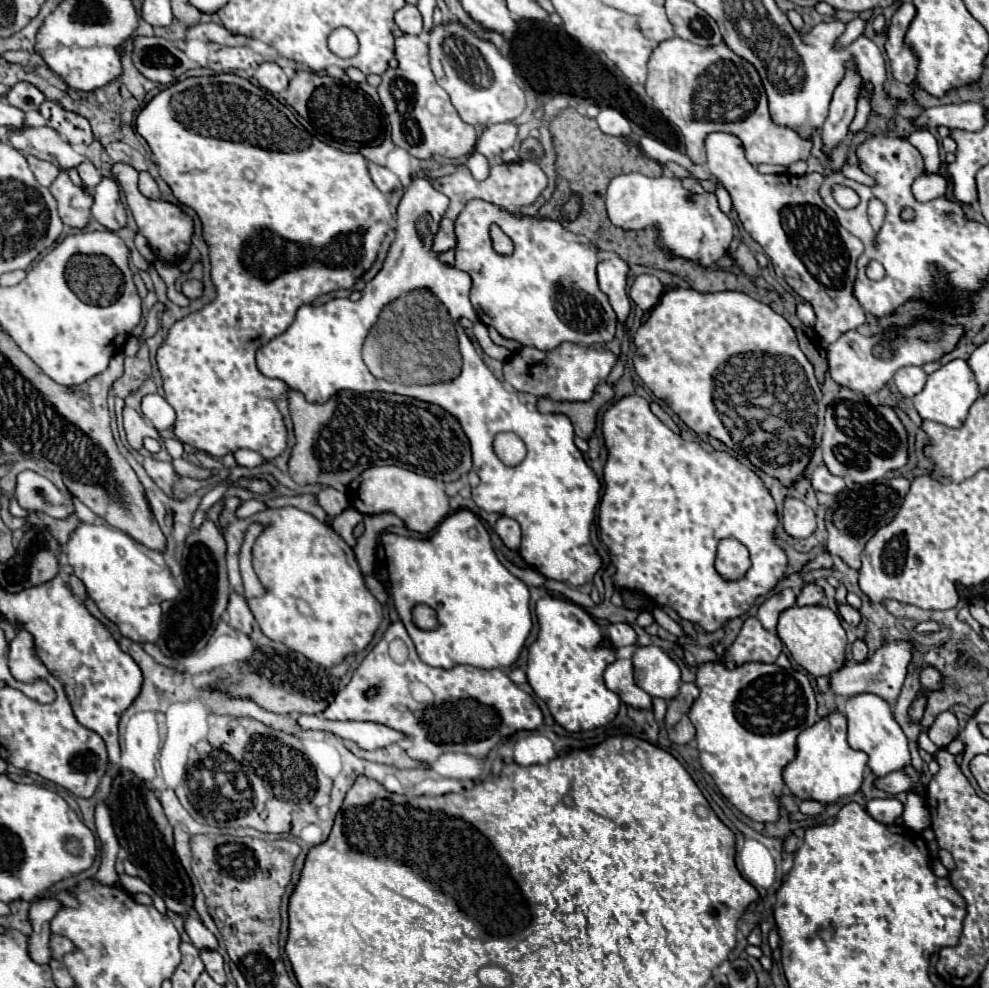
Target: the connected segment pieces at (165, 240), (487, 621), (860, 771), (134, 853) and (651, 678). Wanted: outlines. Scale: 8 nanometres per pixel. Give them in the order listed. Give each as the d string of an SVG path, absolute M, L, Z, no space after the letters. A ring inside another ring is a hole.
M114 163L112 165L112 177L120 183L126 203L134 215L134 221L140 229L140 233L146 237L148 247L156 255L158 261L168 265L178 265L190 251L192 235L194 235L194 221L190 215L186 215L180 205L164 201L164 199L148 199L138 191L138 171L128 163Z
M456 511L448 515L436 531L426 539L414 539L404 535L386 533L380 537L380 545L376 549L376 567L374 575L382 581L386 591L390 593L396 611L402 623L412 637L420 659L432 667L450 669L458 663L468 663L482 669L498 669L510 667L516 663L526 637L532 629L530 615L530 593L528 585L514 577L496 557L490 535L484 529L482 521L472 511ZM416 605L428 605L438 613L438 629L424 631L412 623L412 609Z
M834 711L798 735L796 757L784 769L784 783L798 799L834 803L860 789L866 763L868 755L846 743L846 717L840 711Z
M120 769L110 783L104 803L110 809L112 825L120 841L120 847L124 849L126 859L130 859L136 865L138 877L146 881L166 901L166 907L170 911L180 915L192 911L192 885L184 867L174 855L172 825L168 823L154 791L146 789L146 785L134 773Z
M636 647L634 681L652 697L672 699L680 687L680 669L660 647Z

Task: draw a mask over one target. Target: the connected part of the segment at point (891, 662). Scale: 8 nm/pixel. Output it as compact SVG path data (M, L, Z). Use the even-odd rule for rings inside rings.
M898 639L898 641L886 643L880 649L876 649L866 661L852 663L852 665L846 663L838 671L834 671L830 675L830 689L838 697L852 697L862 691L874 691L894 707L898 701L898 695L900 695L900 689L904 685L906 667L908 667L912 655L914 655L914 641L910 641L910 639Z

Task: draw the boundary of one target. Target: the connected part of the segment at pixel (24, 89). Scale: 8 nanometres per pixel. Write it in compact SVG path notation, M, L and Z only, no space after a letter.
M20 81L16 83L14 87L10 87L8 95L6 95L8 103L22 109L22 111L30 111L30 109L38 109L40 103L46 99L44 93L34 87L32 83L26 83L26 81Z

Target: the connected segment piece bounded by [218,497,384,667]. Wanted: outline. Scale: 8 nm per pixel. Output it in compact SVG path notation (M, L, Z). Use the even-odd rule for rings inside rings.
M224 497L222 505L218 523L228 545L226 565L230 585L238 593L244 593L238 553L246 529L252 523L264 525L264 531L252 547L252 565L266 593L258 599L248 599L248 603L260 629L268 637L322 667L334 667L342 663L346 655L360 653L370 645L384 619L384 609L366 589L354 551L330 525L296 507L268 509L248 519L238 519L236 509L242 505L238 497Z

